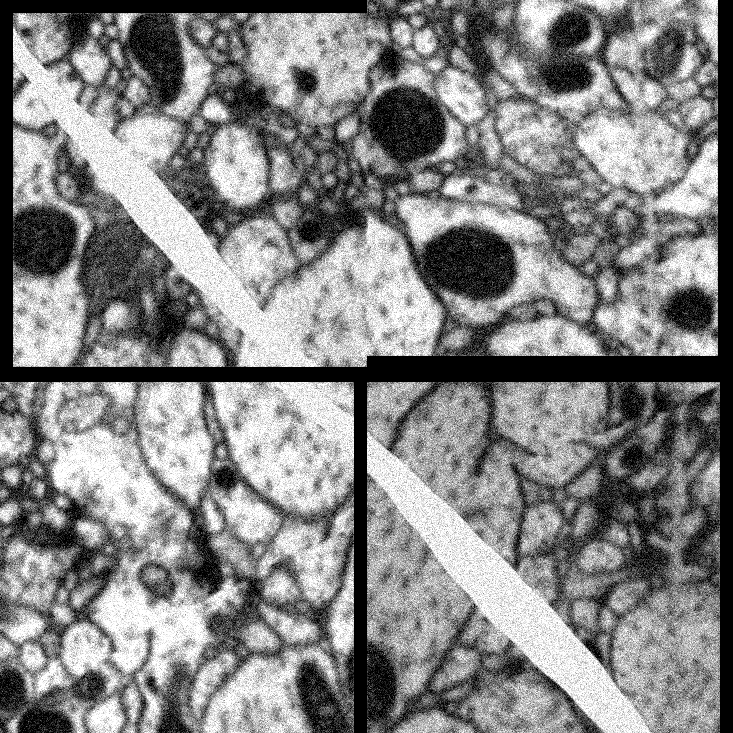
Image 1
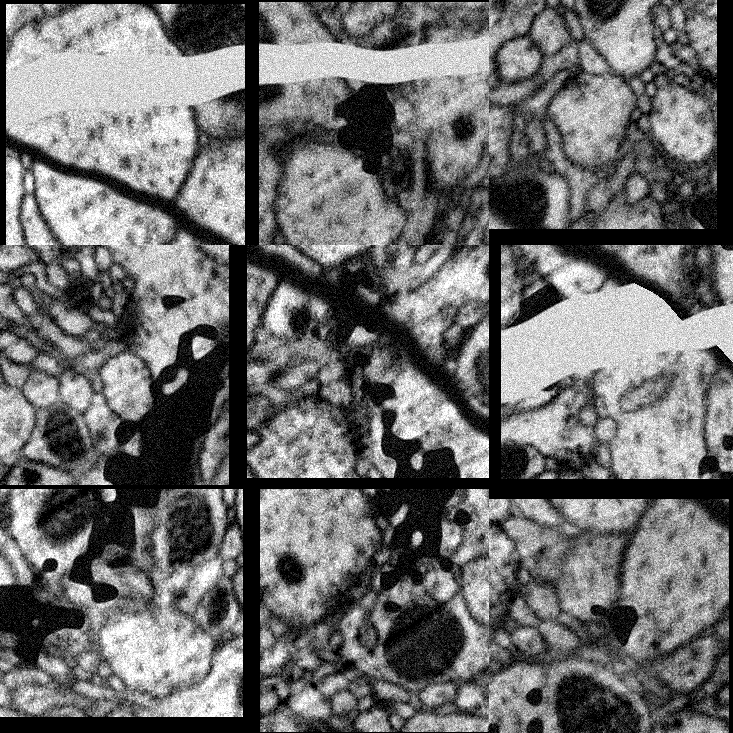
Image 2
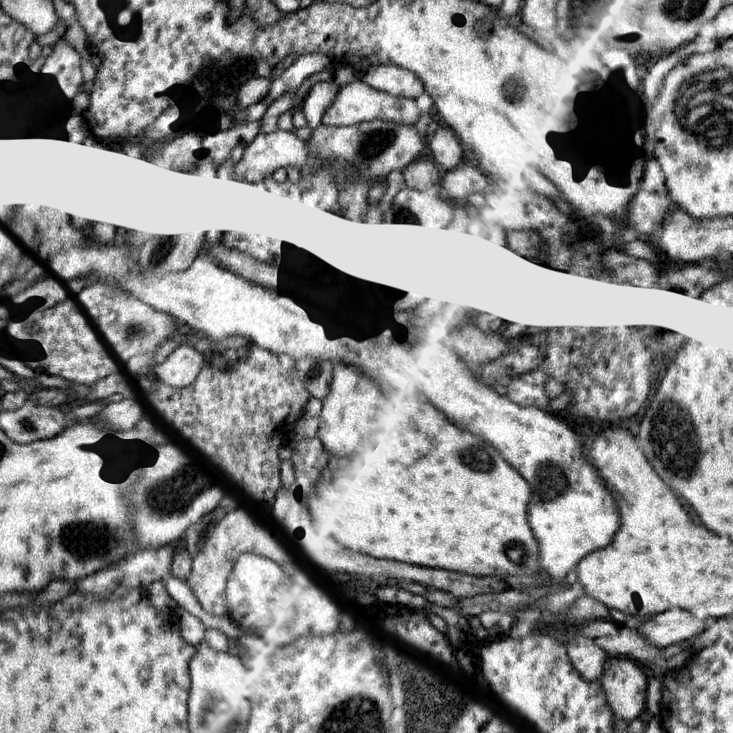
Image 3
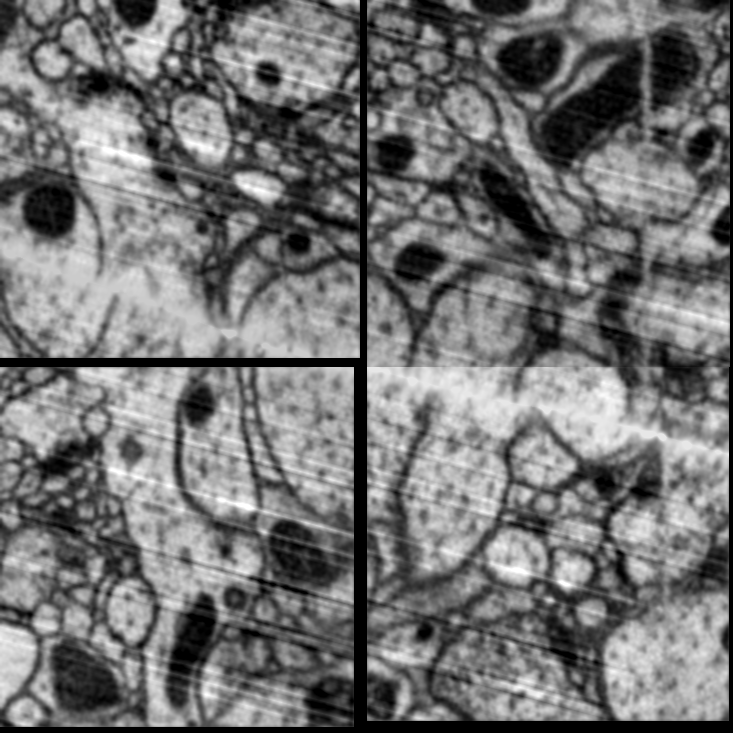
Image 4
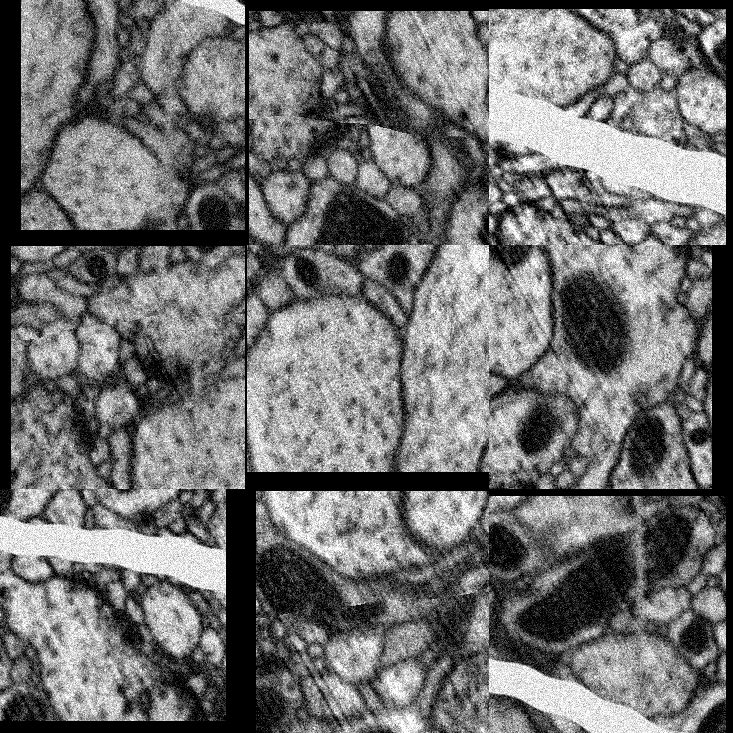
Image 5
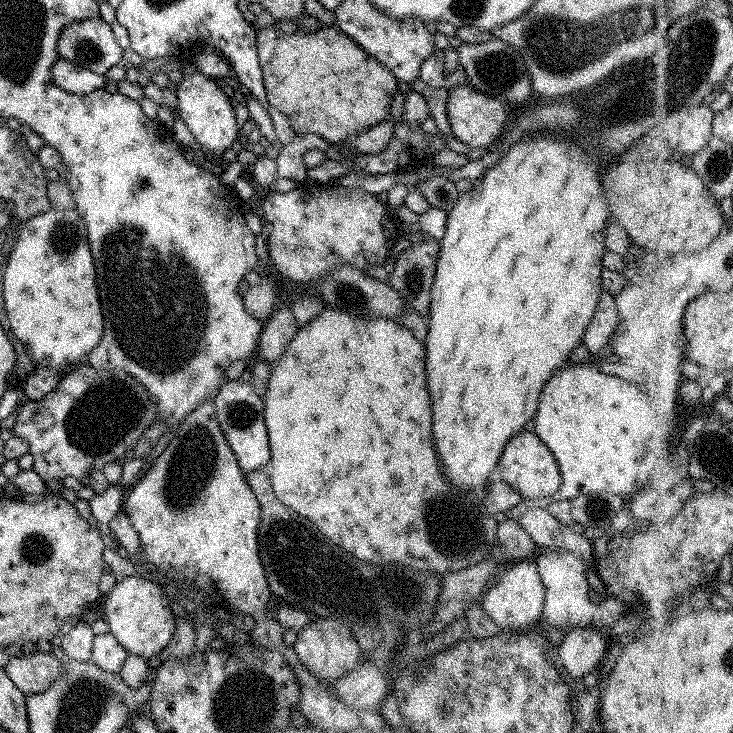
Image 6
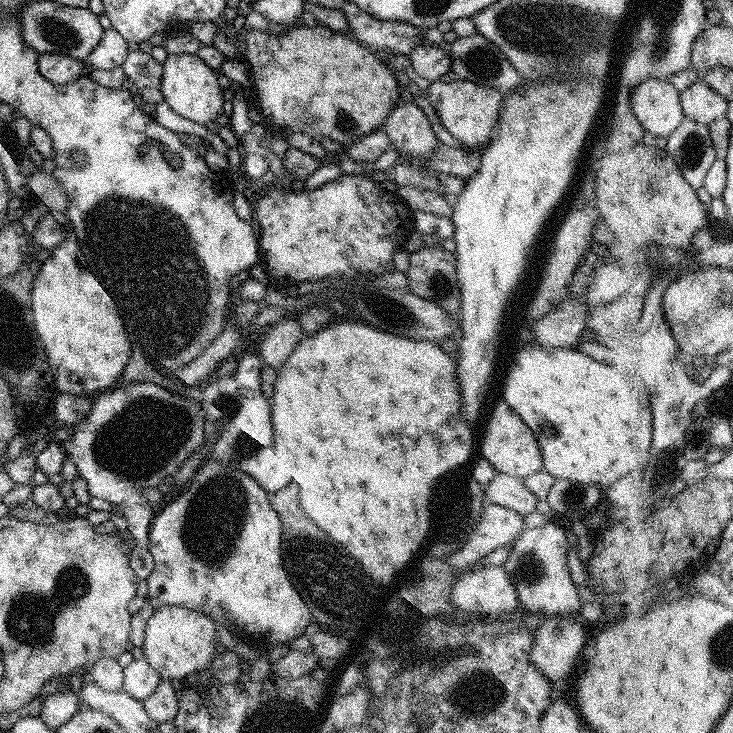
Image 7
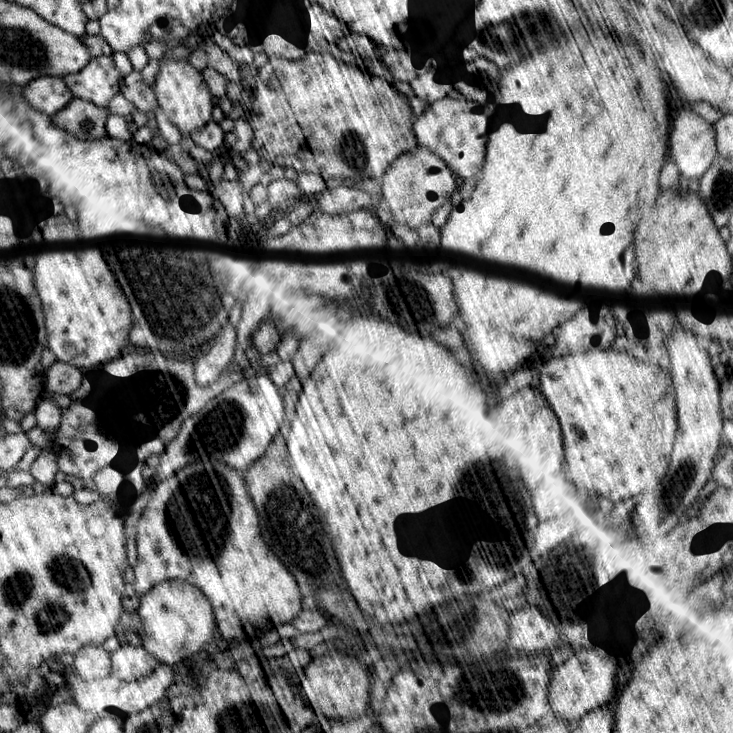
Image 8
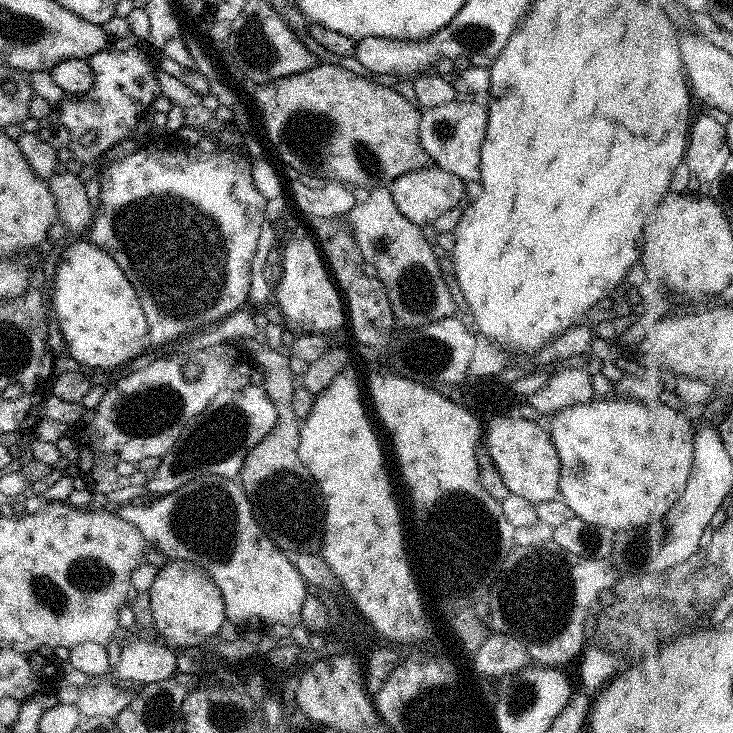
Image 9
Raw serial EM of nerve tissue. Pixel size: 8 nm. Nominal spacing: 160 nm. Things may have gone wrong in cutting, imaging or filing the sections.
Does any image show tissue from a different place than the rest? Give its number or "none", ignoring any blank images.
3

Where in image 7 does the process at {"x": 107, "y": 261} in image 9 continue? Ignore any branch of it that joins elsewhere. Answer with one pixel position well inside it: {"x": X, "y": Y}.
{"x": 89, "y": 345}

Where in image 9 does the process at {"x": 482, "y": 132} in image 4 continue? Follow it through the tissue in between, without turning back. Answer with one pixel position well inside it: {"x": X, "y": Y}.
{"x": 451, "y": 133}

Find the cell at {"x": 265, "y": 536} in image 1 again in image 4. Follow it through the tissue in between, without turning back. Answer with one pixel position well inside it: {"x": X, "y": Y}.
{"x": 266, "y": 471}

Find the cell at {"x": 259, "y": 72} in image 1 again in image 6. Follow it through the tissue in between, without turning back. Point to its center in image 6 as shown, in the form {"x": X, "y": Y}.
{"x": 326, "y": 84}

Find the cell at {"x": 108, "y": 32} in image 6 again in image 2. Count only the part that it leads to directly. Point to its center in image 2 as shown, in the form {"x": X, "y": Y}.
{"x": 548, "y": 30}

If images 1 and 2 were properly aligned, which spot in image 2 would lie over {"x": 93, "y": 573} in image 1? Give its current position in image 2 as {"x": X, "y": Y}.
{"x": 135, "y": 305}

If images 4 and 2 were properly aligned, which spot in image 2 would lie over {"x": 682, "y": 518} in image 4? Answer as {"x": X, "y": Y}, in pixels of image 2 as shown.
{"x": 420, "y": 329}

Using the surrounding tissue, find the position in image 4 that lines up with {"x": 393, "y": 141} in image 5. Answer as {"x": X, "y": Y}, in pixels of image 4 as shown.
{"x": 128, "y": 602}

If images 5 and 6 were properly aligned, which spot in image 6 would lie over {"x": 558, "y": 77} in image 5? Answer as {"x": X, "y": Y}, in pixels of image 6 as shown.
{"x": 332, "y": 92}

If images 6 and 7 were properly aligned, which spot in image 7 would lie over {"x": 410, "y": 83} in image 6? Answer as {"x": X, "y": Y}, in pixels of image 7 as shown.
{"x": 402, "y": 71}

